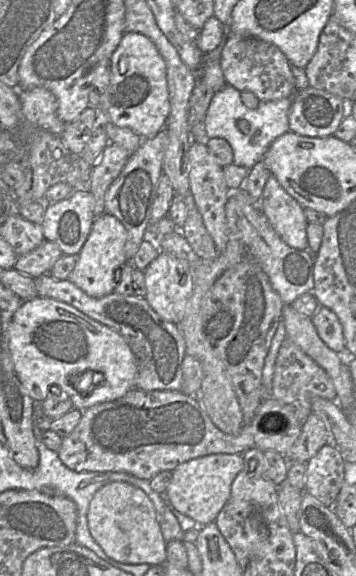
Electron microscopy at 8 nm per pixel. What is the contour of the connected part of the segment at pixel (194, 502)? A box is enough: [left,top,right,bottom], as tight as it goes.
[166,454,244,526]

